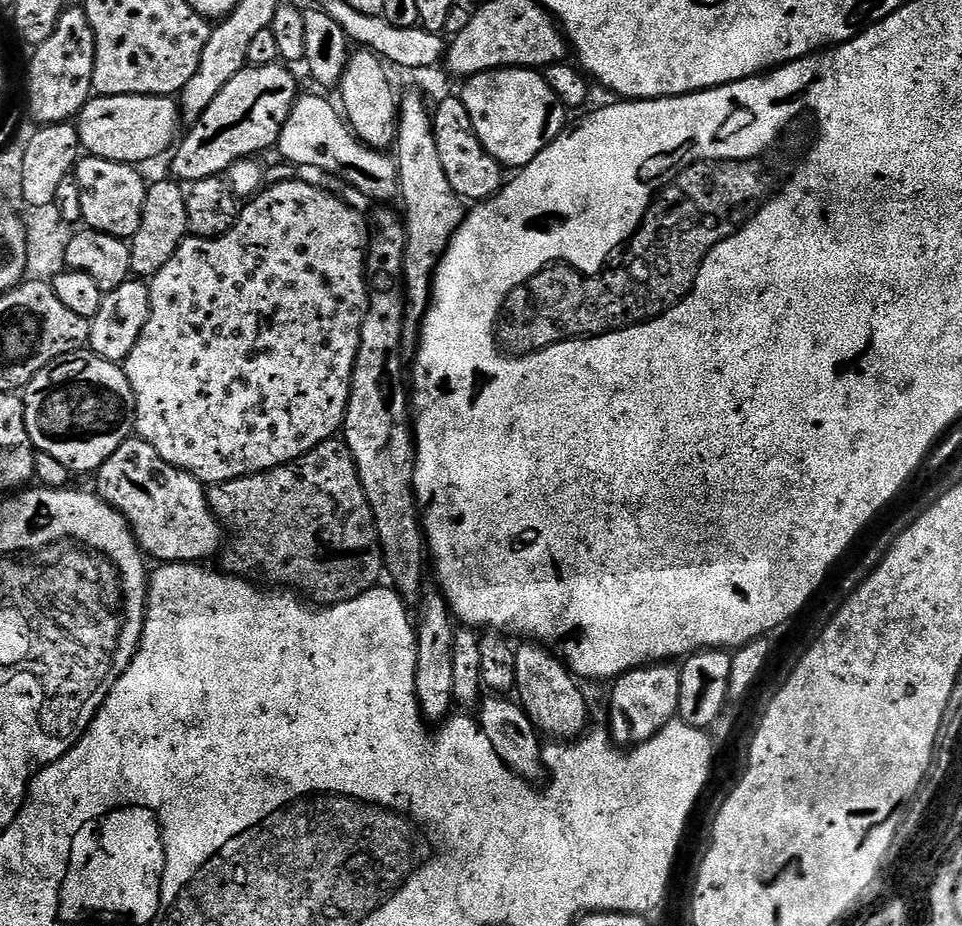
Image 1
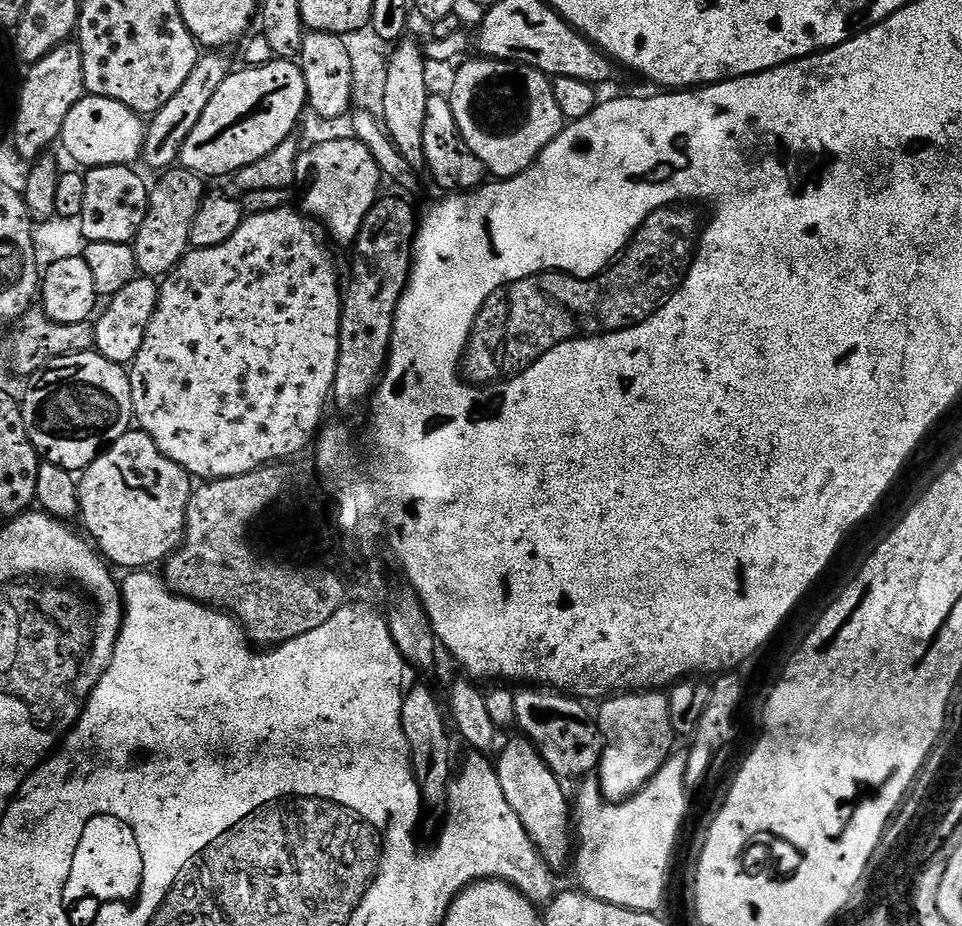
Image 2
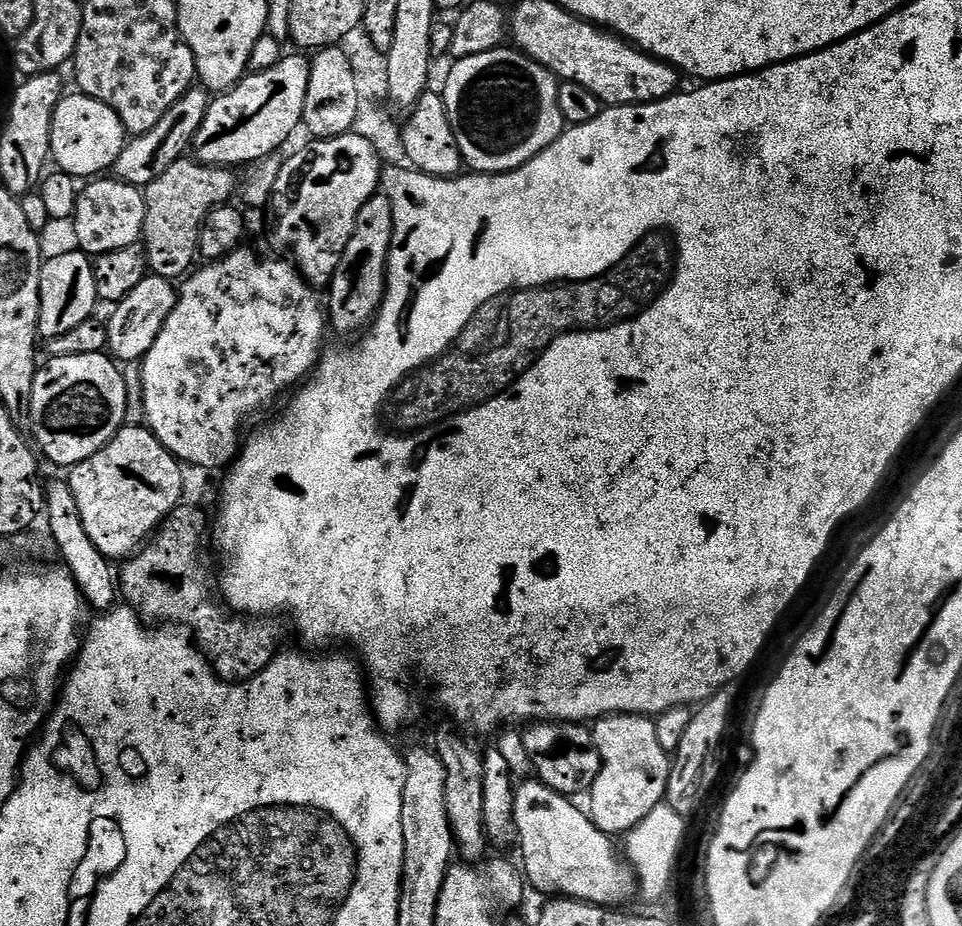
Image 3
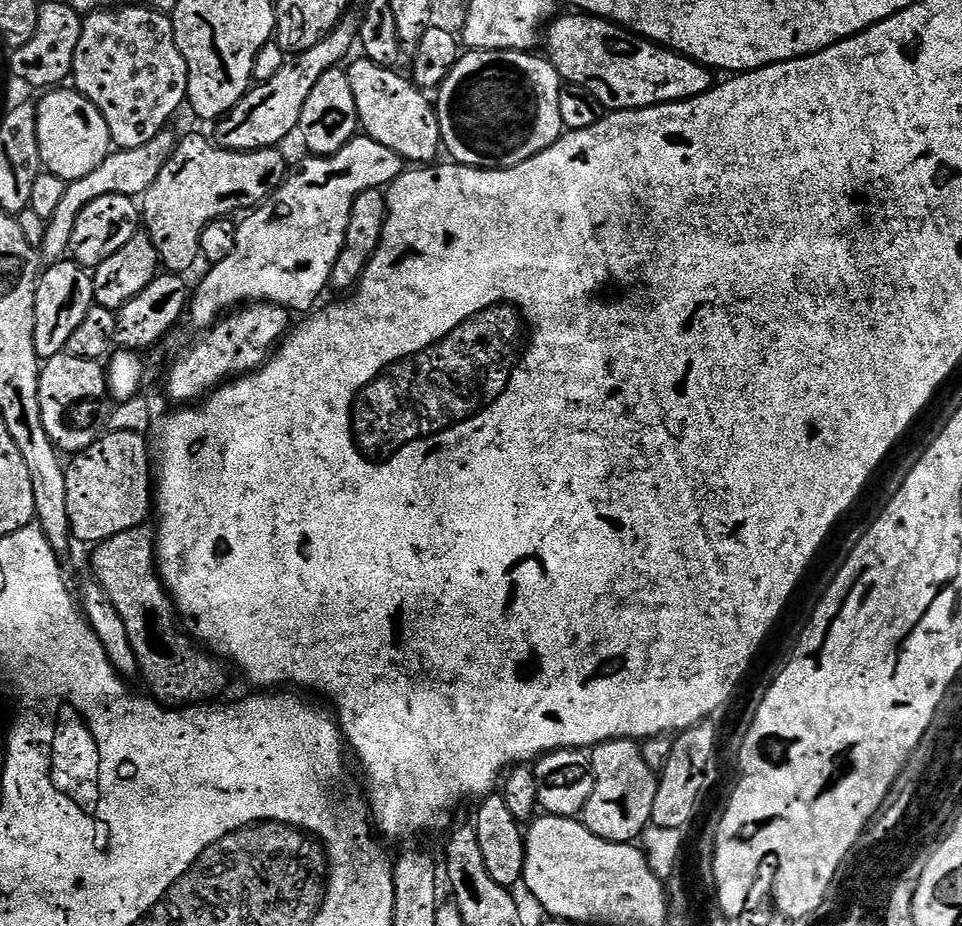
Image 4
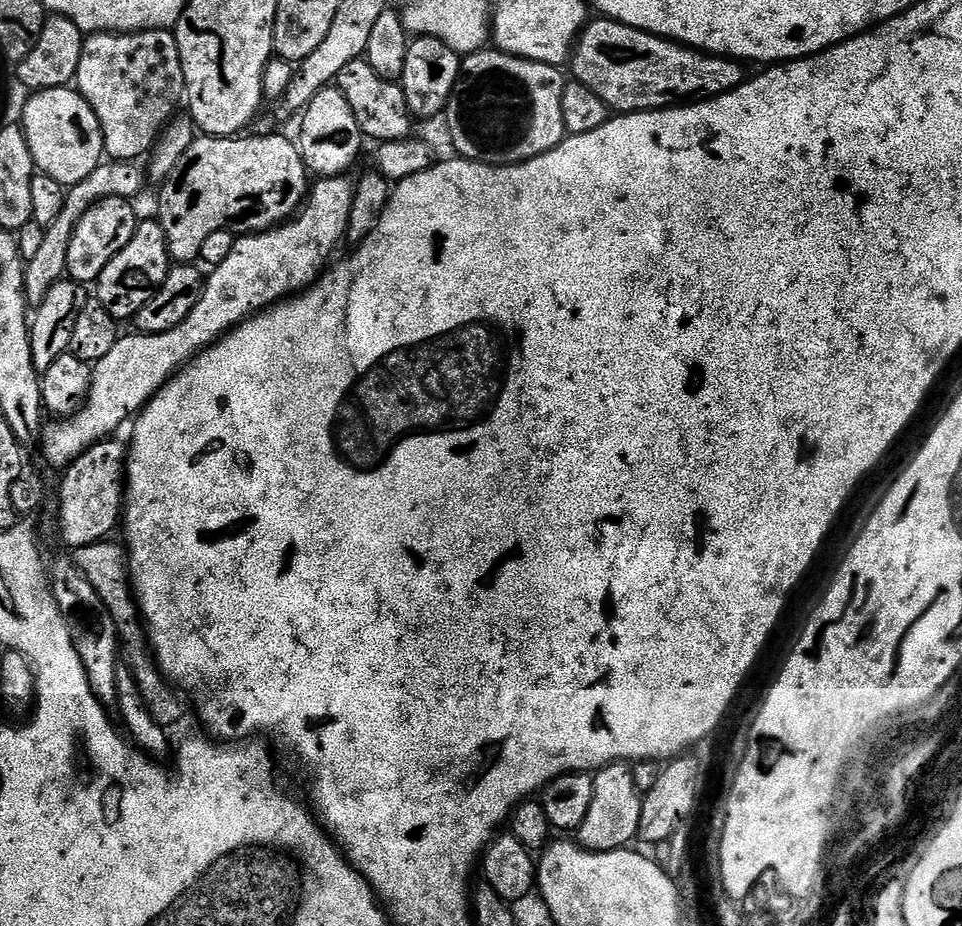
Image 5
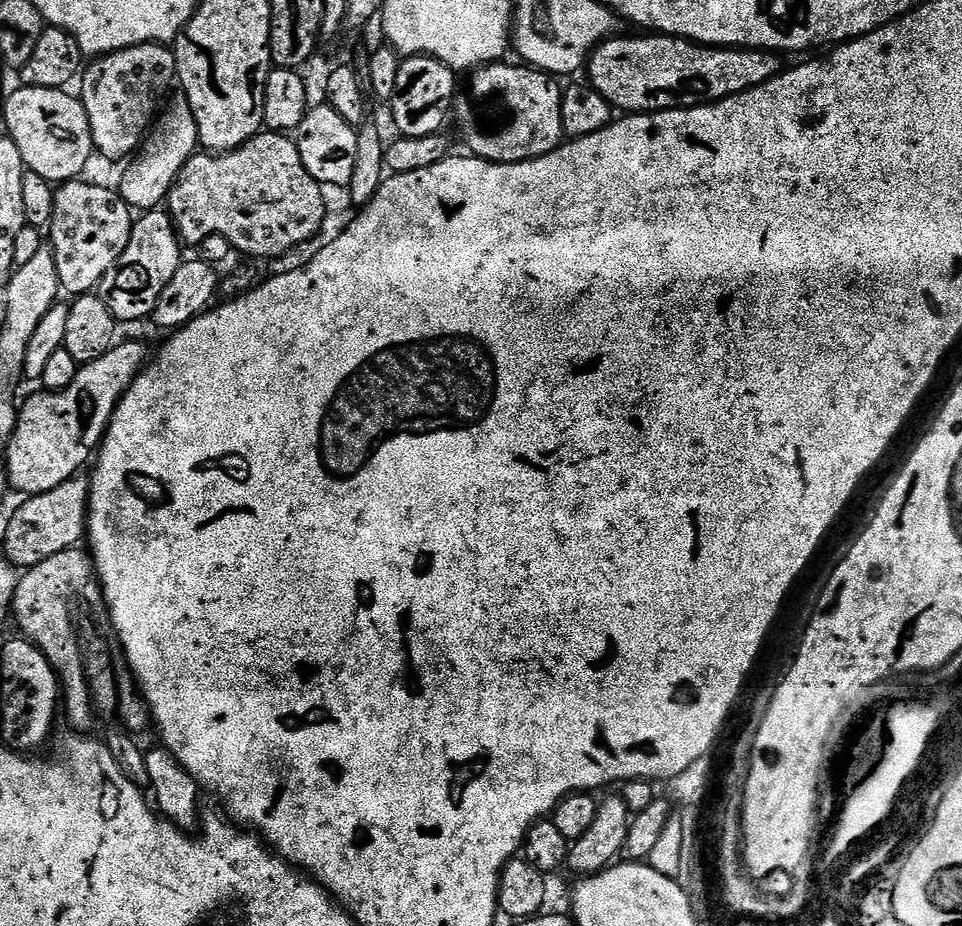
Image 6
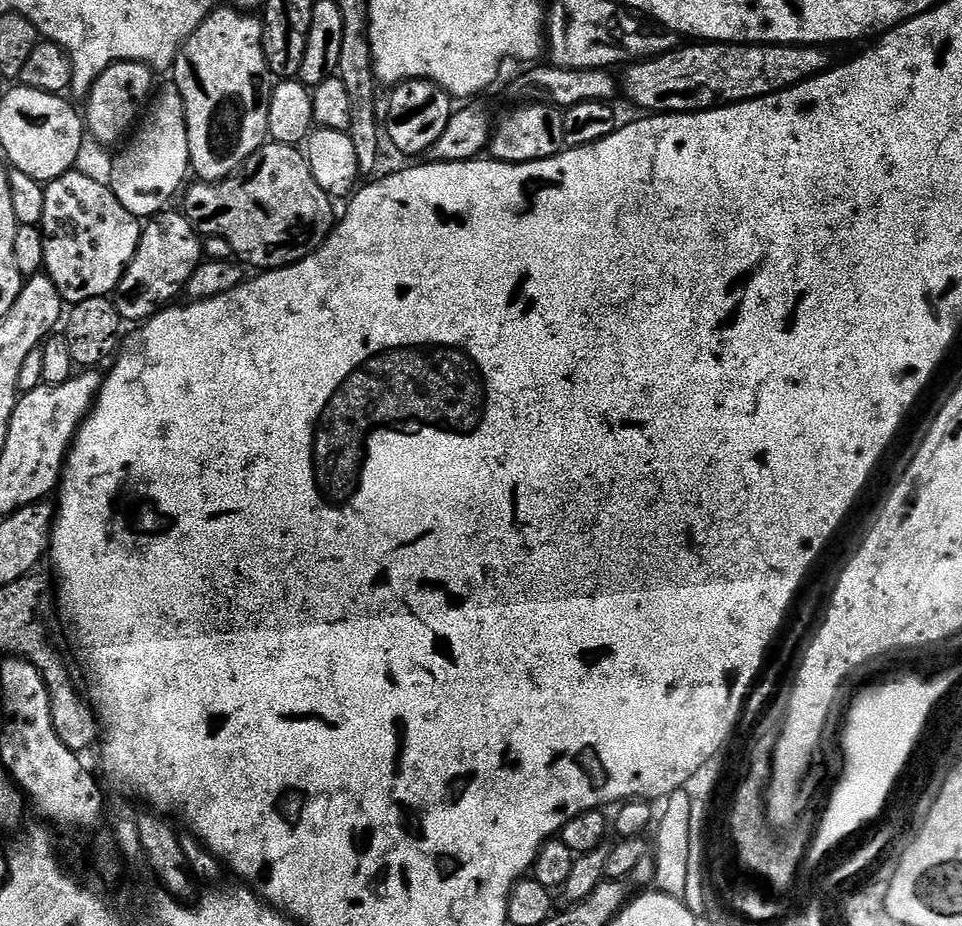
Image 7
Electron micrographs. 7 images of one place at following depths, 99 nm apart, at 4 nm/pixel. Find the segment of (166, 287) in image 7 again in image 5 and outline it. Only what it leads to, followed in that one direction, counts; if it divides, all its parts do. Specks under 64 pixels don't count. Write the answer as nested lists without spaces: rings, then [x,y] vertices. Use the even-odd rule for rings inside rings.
[[[141,219],[134,230],[134,238],[106,262],[106,270],[102,270],[99,280],[95,281],[95,299],[108,311],[117,322],[131,321],[146,302],[162,286],[162,282],[168,277],[170,257],[166,246],[166,234],[162,230],[159,219]]]

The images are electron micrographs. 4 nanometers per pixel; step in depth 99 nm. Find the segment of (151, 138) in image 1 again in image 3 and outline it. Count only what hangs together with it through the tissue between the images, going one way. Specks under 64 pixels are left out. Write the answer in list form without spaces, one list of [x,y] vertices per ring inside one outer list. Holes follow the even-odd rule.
[[[83,94],[61,96],[52,119],[52,154],[55,167],[77,178],[96,178],[115,169],[126,133],[122,118],[110,106]]]

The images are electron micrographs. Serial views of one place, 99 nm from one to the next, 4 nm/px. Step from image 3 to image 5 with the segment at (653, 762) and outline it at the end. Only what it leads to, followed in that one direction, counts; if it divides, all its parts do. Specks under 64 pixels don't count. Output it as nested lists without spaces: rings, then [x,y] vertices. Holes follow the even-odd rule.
[[[627,763],[608,764],[595,773],[592,781],[594,798],[590,810],[578,830],[578,843],[587,852],[624,850],[638,836],[638,818],[642,818],[642,793],[634,782],[634,774]]]

